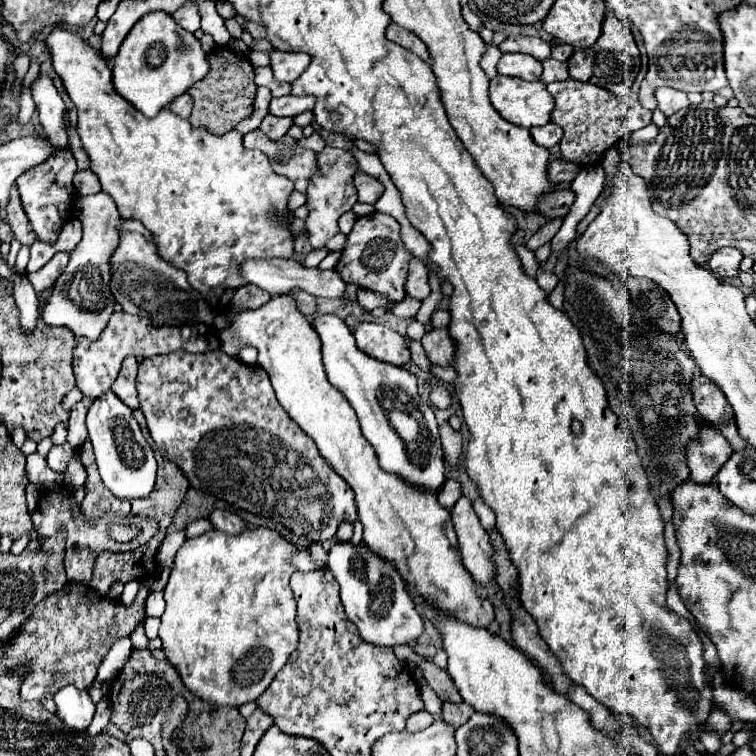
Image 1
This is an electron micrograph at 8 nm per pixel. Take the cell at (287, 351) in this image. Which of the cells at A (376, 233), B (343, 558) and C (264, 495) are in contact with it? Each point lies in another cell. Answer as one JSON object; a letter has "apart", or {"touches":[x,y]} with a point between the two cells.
{"A":"apart","B":{"touches":[391,567]},"C":{"touches":[309,437]}}

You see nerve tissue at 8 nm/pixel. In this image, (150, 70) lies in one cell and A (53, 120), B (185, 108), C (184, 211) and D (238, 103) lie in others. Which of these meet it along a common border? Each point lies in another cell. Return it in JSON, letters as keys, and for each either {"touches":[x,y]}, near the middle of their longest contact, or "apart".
{"A":"apart","B":{"touches":[177,98]},"C":{"touches":[129,101]},"D":{"touches":[205,76]}}

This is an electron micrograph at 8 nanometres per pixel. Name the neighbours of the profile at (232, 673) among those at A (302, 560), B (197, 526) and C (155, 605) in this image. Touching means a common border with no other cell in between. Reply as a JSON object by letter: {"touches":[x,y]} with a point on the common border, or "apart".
{"A":{"touches":[290,559]},"B":{"touches":[201,535]},"C":{"touches":[164,605]}}

